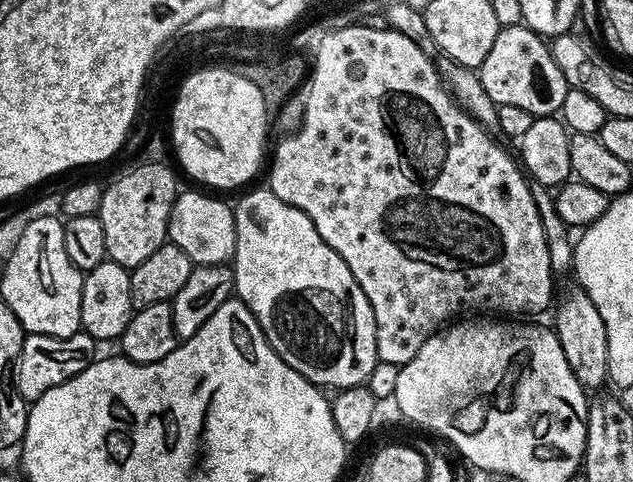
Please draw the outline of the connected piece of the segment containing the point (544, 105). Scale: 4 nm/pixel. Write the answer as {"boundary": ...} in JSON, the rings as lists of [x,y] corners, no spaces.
{"boundary":[[[524,23],[521,25],[503,25],[496,35],[496,43],[492,43],[492,51],[488,51],[484,63],[476,74],[488,98],[497,106],[509,103],[511,107],[520,107],[536,117],[552,117],[561,110],[564,103],[564,95],[567,91],[567,83],[560,67],[556,67],[556,59],[550,54],[550,45],[539,33],[534,33]]]}

